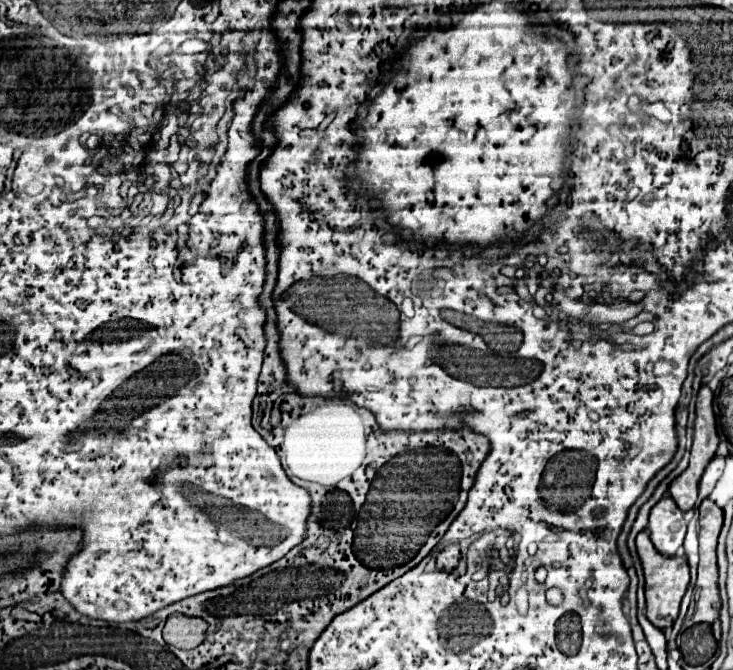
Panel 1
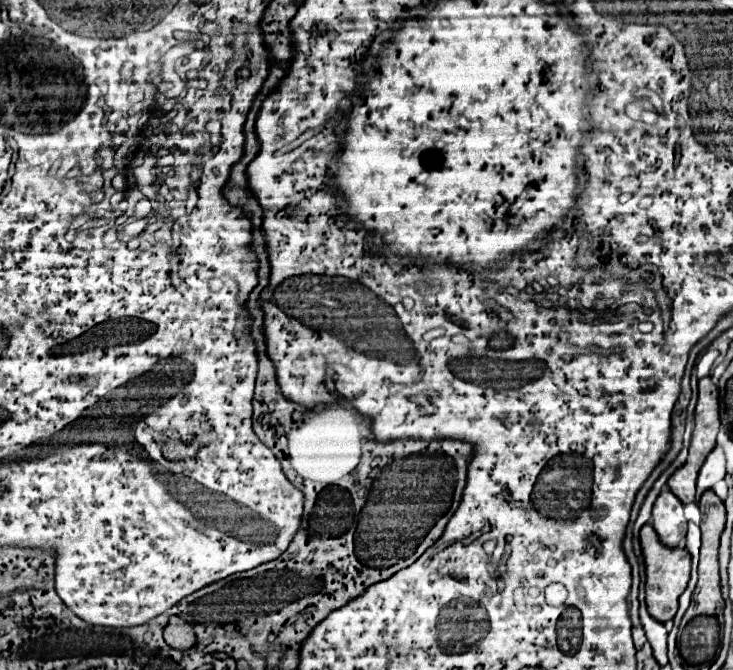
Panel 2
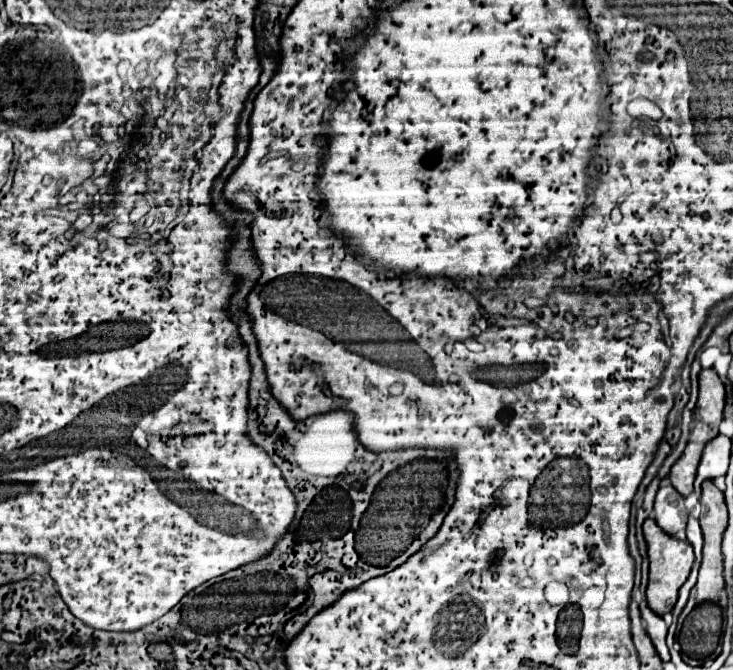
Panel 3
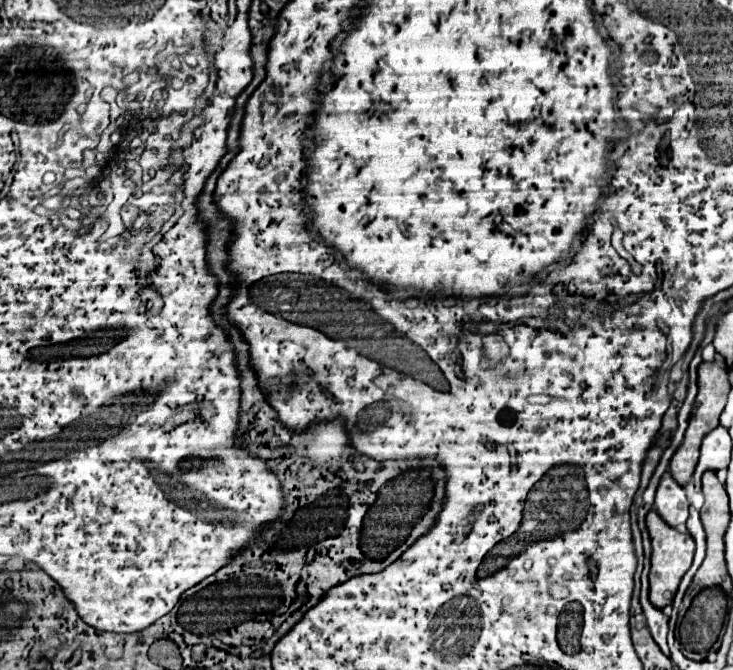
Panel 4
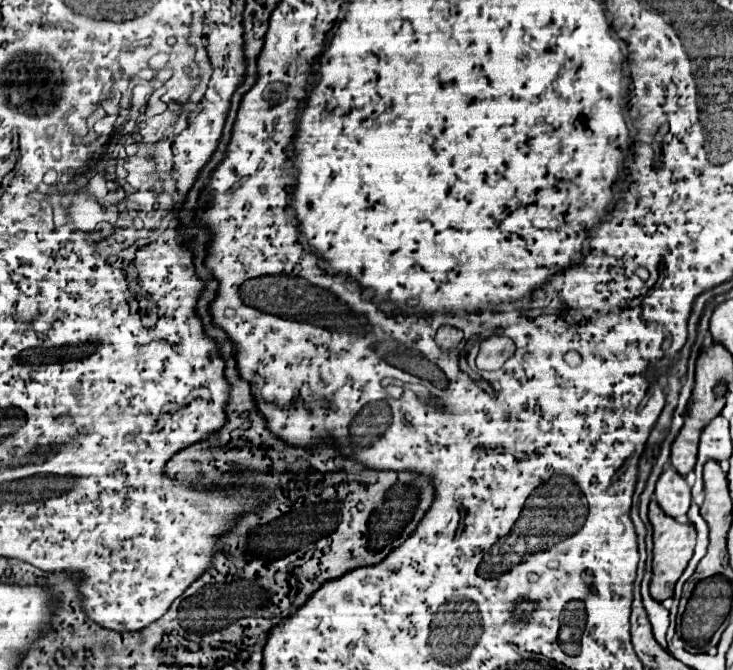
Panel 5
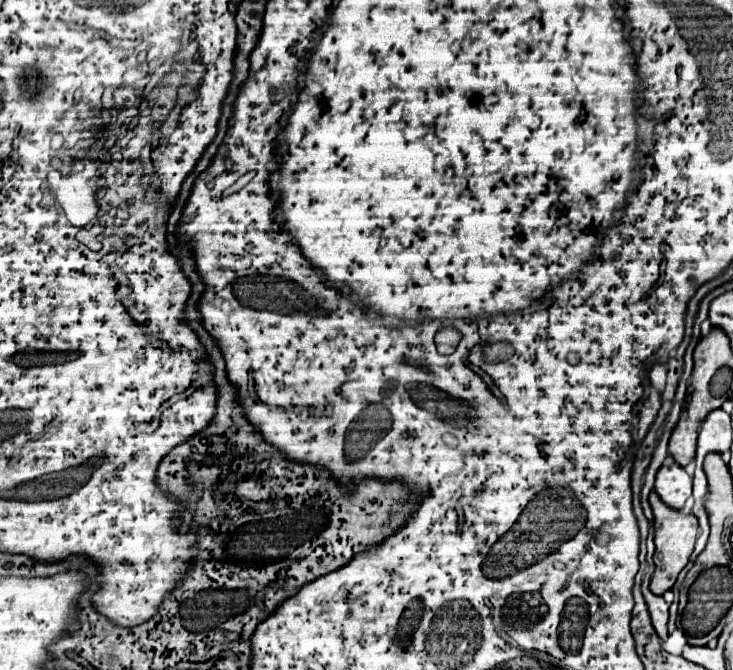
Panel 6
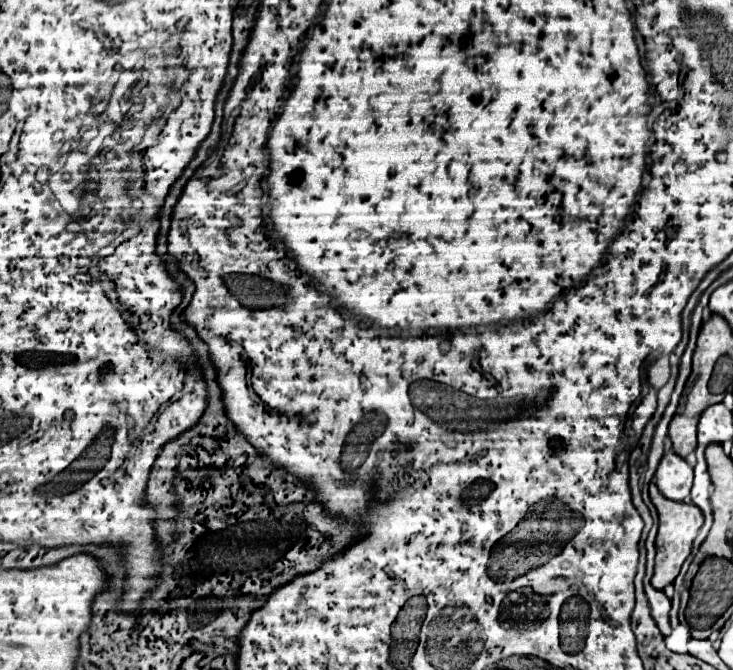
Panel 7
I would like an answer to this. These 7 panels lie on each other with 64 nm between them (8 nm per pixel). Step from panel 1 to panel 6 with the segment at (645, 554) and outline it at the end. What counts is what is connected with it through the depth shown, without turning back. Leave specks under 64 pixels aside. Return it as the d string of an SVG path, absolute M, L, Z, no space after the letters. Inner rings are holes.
M656 492L650 494L650 506L652 506L654 515L654 544L656 544L656 552L653 556L656 570L654 570L652 582L650 582L650 590L652 590L652 594L662 596L666 590L670 590L674 586L680 570L690 560L690 554L694 550L694 544L696 544L698 520L692 518L692 514L682 514L680 510L672 510L672 508L664 506L664 502L660 502Z

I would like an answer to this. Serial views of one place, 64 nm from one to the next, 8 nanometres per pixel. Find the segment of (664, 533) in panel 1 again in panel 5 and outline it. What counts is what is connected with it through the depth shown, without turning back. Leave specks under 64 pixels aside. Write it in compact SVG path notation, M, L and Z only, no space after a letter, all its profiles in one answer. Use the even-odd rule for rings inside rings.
M668 464L656 484L654 500L660 504L662 512L678 518L684 516L690 508L690 488L686 480Z

